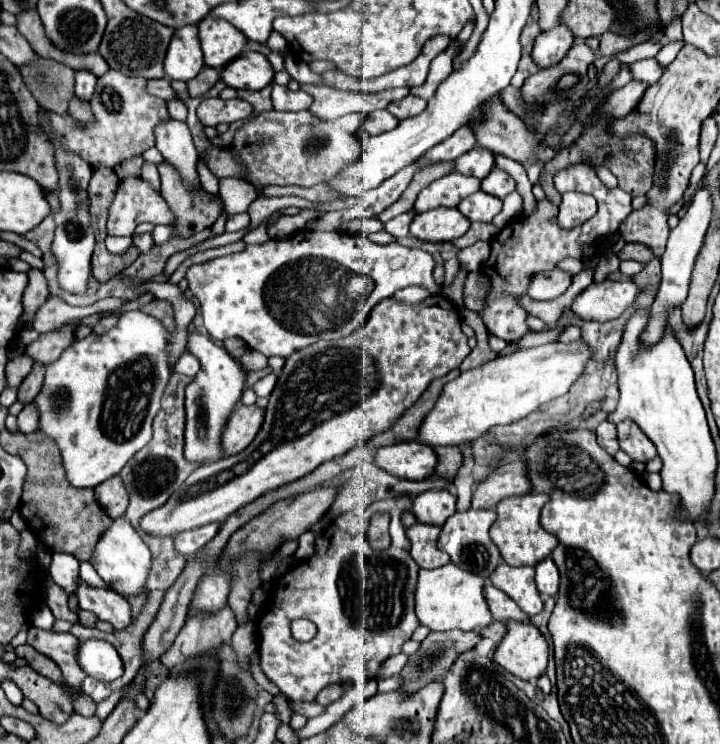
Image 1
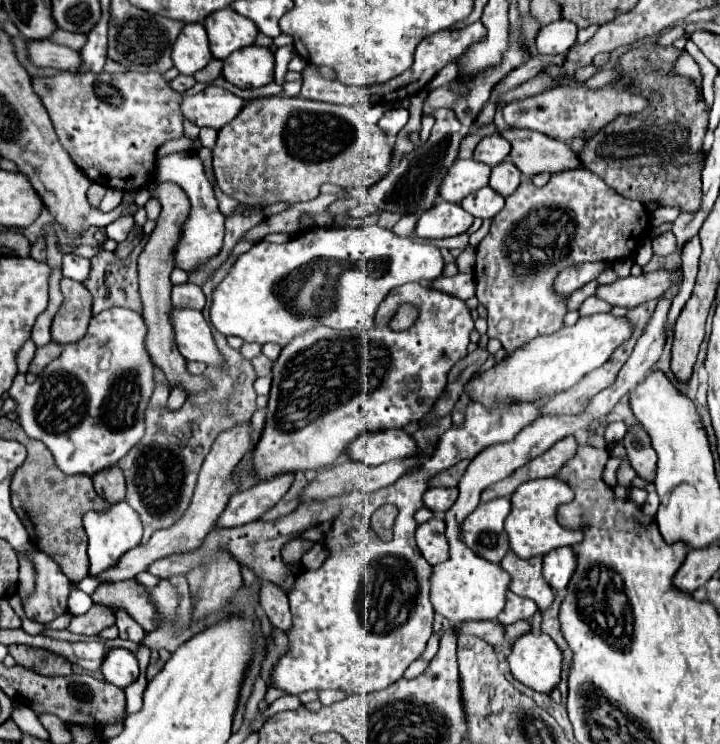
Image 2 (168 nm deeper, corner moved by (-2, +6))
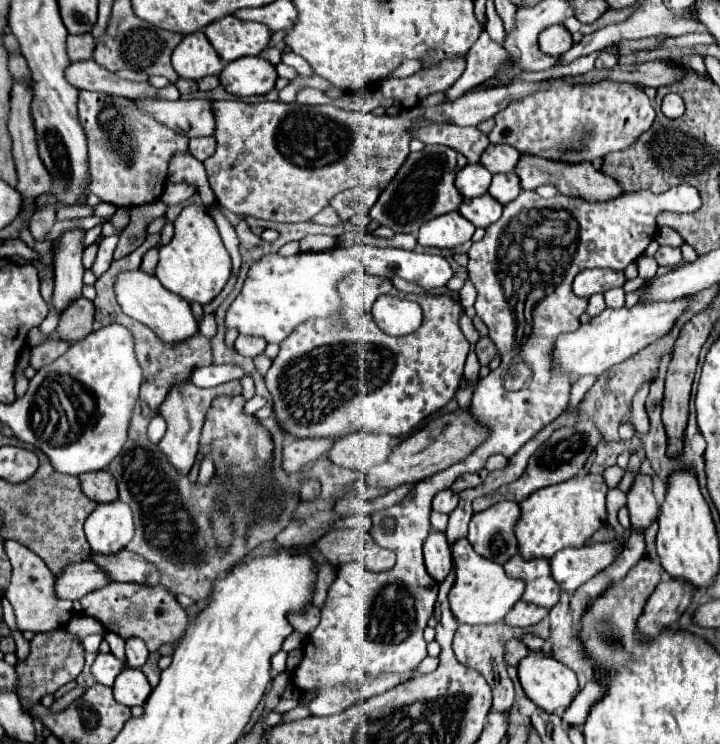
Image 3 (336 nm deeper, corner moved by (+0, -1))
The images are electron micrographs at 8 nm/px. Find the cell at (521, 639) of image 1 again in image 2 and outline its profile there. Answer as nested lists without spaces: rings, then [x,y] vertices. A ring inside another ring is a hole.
[[[541,630],[521,636],[509,654],[511,674],[521,684],[541,694],[551,694],[551,690],[557,688],[561,680],[561,664],[563,652]]]

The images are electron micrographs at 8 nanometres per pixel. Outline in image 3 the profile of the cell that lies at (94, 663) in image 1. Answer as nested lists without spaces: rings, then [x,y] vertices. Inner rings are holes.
[[[125,667],[113,683],[113,697],[117,703],[133,707],[133,705],[143,705],[147,695],[151,693],[151,685],[147,677],[143,675],[141,669],[131,669]]]

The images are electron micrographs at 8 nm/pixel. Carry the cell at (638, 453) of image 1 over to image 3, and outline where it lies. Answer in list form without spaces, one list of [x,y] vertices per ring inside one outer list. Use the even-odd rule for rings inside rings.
[[[637,473],[633,487],[627,493],[627,509],[631,515],[631,527],[645,531],[645,527],[657,517],[659,505],[653,495],[653,481],[649,475]]]

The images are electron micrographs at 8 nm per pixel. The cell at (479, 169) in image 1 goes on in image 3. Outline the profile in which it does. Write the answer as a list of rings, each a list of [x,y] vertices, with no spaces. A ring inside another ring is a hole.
[[[489,145],[487,151],[481,155],[481,165],[487,167],[491,173],[509,173],[515,169],[519,161],[519,151],[511,145]]]

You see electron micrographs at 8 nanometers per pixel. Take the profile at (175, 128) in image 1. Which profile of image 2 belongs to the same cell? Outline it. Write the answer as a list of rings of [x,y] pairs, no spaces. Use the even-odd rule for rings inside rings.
[[[189,150],[159,158],[157,160],[157,180],[161,180],[161,182],[169,180],[169,182],[179,184],[191,200],[191,210],[189,210],[189,216],[185,218],[185,222],[181,226],[177,252],[173,254],[173,258],[175,258],[173,264],[175,264],[175,268],[185,270],[185,272],[197,270],[209,258],[213,258],[221,252],[223,236],[225,236],[225,216],[219,212],[219,206],[217,206],[215,194],[213,194],[213,186],[205,178],[201,158],[195,152],[189,152]]]

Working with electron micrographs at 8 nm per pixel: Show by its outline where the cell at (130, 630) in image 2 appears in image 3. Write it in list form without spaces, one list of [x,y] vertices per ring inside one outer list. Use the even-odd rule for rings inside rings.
[[[139,637],[125,639],[125,651],[127,651],[127,665],[129,667],[141,667],[147,661],[147,647]]]

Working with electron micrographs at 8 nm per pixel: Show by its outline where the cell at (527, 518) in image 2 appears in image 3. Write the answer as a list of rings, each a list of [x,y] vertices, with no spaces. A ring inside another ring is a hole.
[[[577,475],[569,481],[563,481],[555,487],[545,487],[543,491],[535,491],[519,503],[521,517],[515,523],[513,531],[519,543],[519,553],[523,559],[545,557],[551,559],[559,549],[565,547],[583,547],[585,541],[605,525],[605,495],[607,485],[601,475]]]

